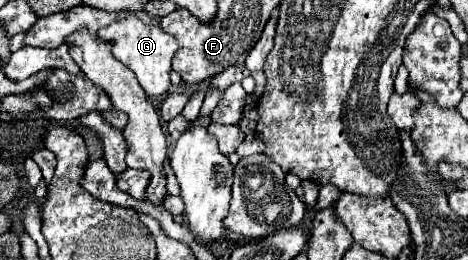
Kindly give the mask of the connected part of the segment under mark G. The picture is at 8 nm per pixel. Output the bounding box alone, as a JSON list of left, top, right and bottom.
[97,17,177,99]

